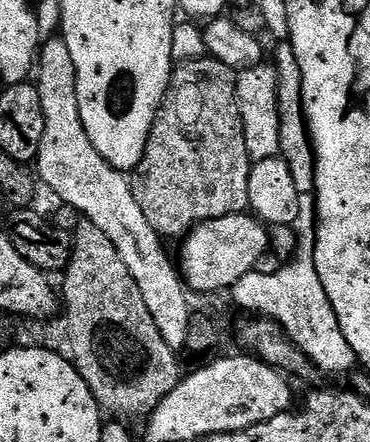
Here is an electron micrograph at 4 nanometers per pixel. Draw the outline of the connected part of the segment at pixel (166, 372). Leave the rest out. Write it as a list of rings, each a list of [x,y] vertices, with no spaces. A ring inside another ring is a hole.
[[[82,218],[75,225],[72,231],[70,261],[61,280],[60,300],[64,305],[64,312],[66,308],[66,340],[70,343],[68,356],[73,363],[74,369],[84,378],[88,390],[92,390],[92,394],[96,398],[99,408],[102,409],[103,413],[110,415],[111,412],[114,415],[111,417],[114,418],[126,418],[122,416],[149,417],[155,406],[164,398],[168,398],[168,394],[172,394],[172,390],[176,390],[178,381],[183,379],[184,371],[182,372],[181,366],[178,365],[180,356],[179,353],[170,349],[168,342],[164,342],[164,338],[160,338],[160,330],[156,330],[156,322],[152,322],[152,313],[148,311],[148,306],[144,306],[144,297],[140,294],[140,286],[136,286],[136,278],[132,278],[132,274],[128,274],[128,266],[124,266],[124,262],[120,259],[120,254],[116,254],[116,246],[112,246],[112,242],[104,235],[104,230],[100,230],[100,226],[96,226],[91,220]]]

